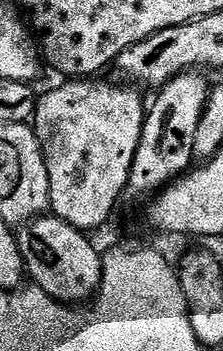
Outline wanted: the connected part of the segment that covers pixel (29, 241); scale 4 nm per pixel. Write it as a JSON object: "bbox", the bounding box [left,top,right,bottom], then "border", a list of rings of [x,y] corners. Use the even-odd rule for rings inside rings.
{"bbox":[16,216,102,302],"border":[[[42,216],[26,222],[16,231],[19,252],[25,261],[28,281],[34,282],[40,293],[51,296],[54,302],[85,302],[96,295],[101,286],[102,251],[93,247],[88,233],[76,230],[56,216]]]}

